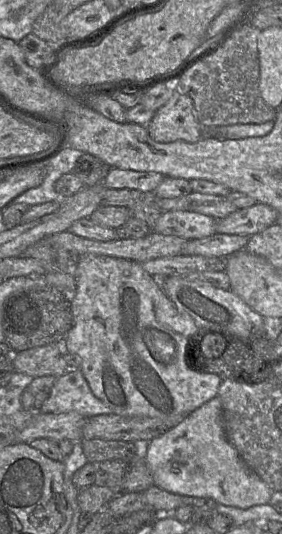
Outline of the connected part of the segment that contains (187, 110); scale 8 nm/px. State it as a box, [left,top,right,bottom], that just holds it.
[146,89,204,143]

